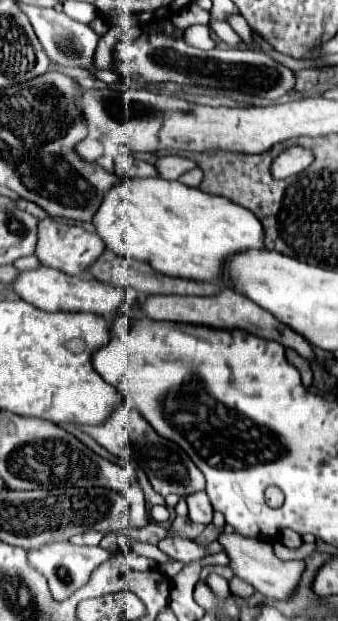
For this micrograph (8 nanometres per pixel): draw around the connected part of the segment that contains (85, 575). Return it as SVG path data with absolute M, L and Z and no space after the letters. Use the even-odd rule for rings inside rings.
M50 542L48 546L28 550L28 562L48 578L52 596L56 600L64 600L74 590L82 588L88 582L92 570L96 566L100 566L102 562L106 562L110 556L112 556L112 552L108 552L108 550L100 548L100 546L94 546L94 548L92 546L74 546L70 542Z

